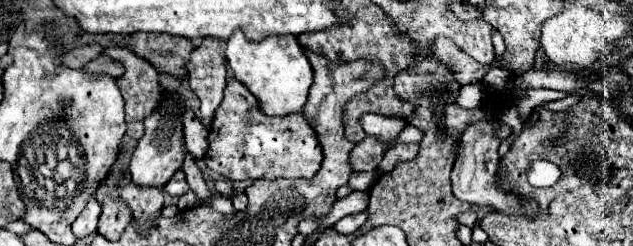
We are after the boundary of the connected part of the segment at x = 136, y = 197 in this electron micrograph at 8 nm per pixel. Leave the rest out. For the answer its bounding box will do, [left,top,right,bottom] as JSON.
[121,181,163,229]

